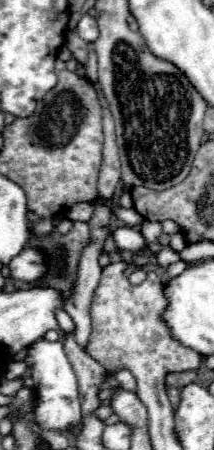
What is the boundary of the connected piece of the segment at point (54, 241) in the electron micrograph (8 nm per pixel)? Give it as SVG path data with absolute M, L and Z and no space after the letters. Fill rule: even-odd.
M75 222L73 228L71 228L67 234L61 234L61 232L57 232L57 230L53 230L53 232L49 232L47 236L39 236L39 234L31 232L29 244L45 256L45 266L47 266L47 270L45 270L45 274L41 276L41 280L37 282L37 286L57 290L57 292L63 296L63 302L67 302L69 296L73 294L73 286L75 286L75 280L77 280L77 266L79 266L81 252L83 252L85 246L91 244L89 226L87 226L85 222Z

